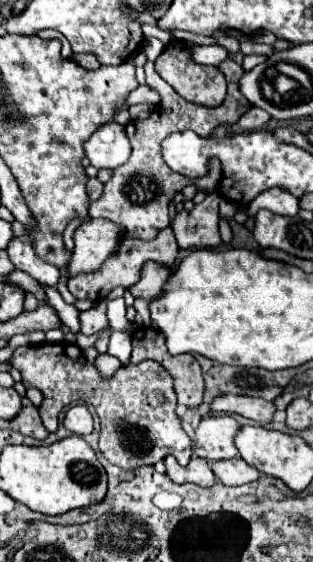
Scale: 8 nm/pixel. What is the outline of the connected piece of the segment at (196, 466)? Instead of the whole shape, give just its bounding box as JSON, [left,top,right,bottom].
[165,456,215,488]

